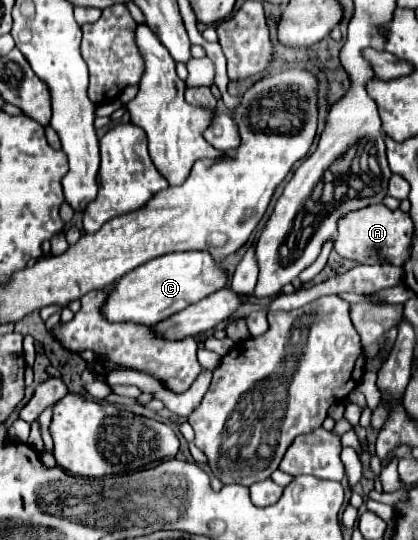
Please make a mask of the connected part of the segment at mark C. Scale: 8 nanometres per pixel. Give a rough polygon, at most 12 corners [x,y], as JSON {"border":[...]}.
{"border":[[207,251],[113,283],[103,315],[157,325],[227,285]]}

